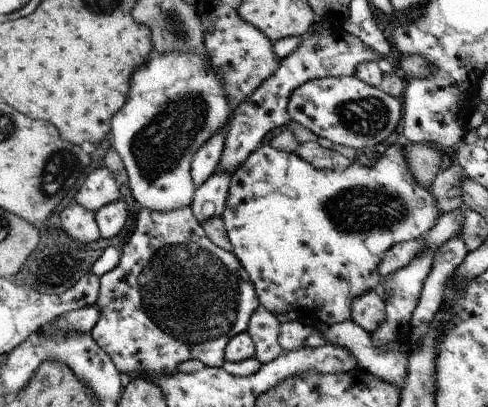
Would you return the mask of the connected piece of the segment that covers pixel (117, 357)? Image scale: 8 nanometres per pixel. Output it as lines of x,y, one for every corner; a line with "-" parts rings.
190,207
172,211
152,211
141,208
138,220
136,220
136,230
134,230
132,238
122,248
118,267
104,274
99,280
97,306
100,308
101,314
90,332
95,341
113,358
113,362
118,366
118,370
124,375
126,381
139,378
148,379
152,375
174,373
178,365
191,359
201,361
205,367
223,367
228,342
234,336
249,329
251,318
261,308
256,288
253,286
248,272
242,267
240,260
232,251
223,250
210,240
209,236
204,232
204,225
199,222

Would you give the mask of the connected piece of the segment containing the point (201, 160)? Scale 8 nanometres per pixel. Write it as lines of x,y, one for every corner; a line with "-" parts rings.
229,121
229,124
220,133
211,137
210,141
206,142
193,158
192,180
196,188
202,187
202,184
216,173
224,153
225,135
230,124
232,121

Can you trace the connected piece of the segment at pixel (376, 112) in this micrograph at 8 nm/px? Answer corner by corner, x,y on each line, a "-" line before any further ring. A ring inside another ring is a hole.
355,75
309,81
294,91
288,110
293,122
304,125
319,138
356,150
376,147
386,141
400,128
403,114
400,98
369,86

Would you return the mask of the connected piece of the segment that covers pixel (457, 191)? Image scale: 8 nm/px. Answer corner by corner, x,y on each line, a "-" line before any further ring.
456,164
434,178
432,185
428,188
437,205
440,213
448,213
455,209
462,208
463,201
460,180
466,177
463,169

